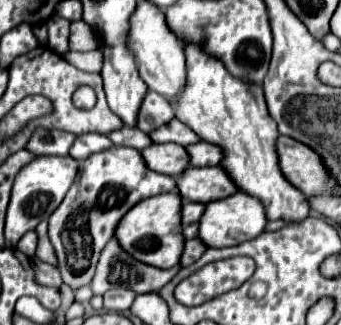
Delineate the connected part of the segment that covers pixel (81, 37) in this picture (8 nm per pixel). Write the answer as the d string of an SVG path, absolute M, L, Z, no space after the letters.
M73 21L69 47L71 51L91 51L99 47L99 37L89 29L89 25L85 25L85 21Z

